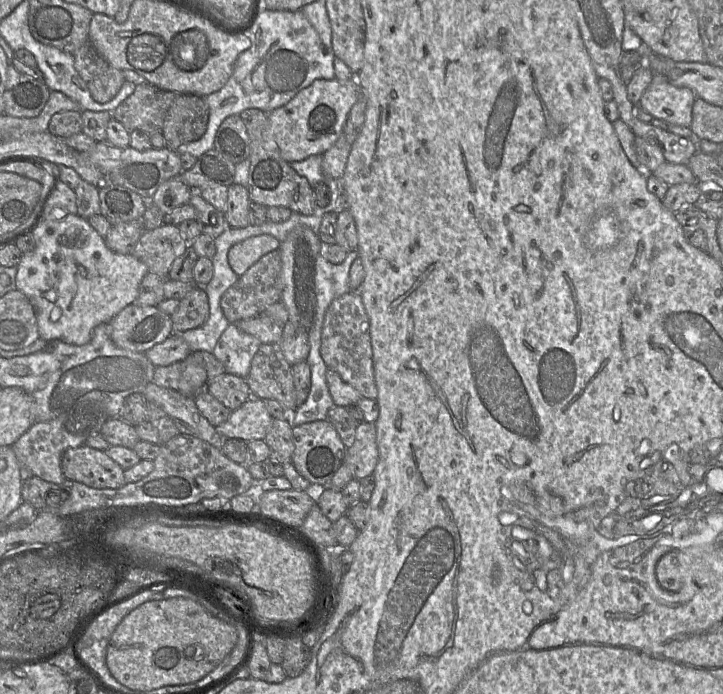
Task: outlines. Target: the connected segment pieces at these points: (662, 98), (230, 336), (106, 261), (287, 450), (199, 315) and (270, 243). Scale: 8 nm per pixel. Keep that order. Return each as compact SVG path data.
M654 74L637 105L642 106L653 118L668 123L690 127L693 104L698 96L686 87L671 84L664 75Z
M230 323L217 341L213 354L224 365L226 373L246 379L252 359L261 345L259 339L240 330L236 323Z
M73 214L56 221L42 219L32 236L35 248L22 254L17 265L16 288L33 304L42 339L48 342L59 340L67 344L84 345L90 341L95 327L111 322L122 309L136 303L140 284L148 273L147 266L132 254L111 251L105 239L86 219Z
M289 416L283 419L272 420L264 438L269 448L269 460L280 462L281 464L291 463L294 452L293 426Z
M194 287L181 300L172 314L174 333L183 333L202 326L209 317L208 296L204 287Z
M270 234L249 237L233 245L228 251L228 262L240 277L265 254L280 247L280 241Z

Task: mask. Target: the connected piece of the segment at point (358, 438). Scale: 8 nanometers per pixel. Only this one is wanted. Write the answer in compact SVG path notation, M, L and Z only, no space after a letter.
M361 422L356 428L355 441L346 449L344 462L353 479L361 480L373 474L378 462L375 423Z

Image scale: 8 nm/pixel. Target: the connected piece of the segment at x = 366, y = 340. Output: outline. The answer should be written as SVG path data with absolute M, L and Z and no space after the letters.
M349 291L329 305L322 326L320 354L326 367L338 373L363 398L377 400L370 323L359 292Z

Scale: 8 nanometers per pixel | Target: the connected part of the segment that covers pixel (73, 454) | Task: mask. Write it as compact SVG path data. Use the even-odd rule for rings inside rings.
M87 445L65 450L61 469L67 481L76 481L96 489L118 489L126 484L124 469L105 451Z

